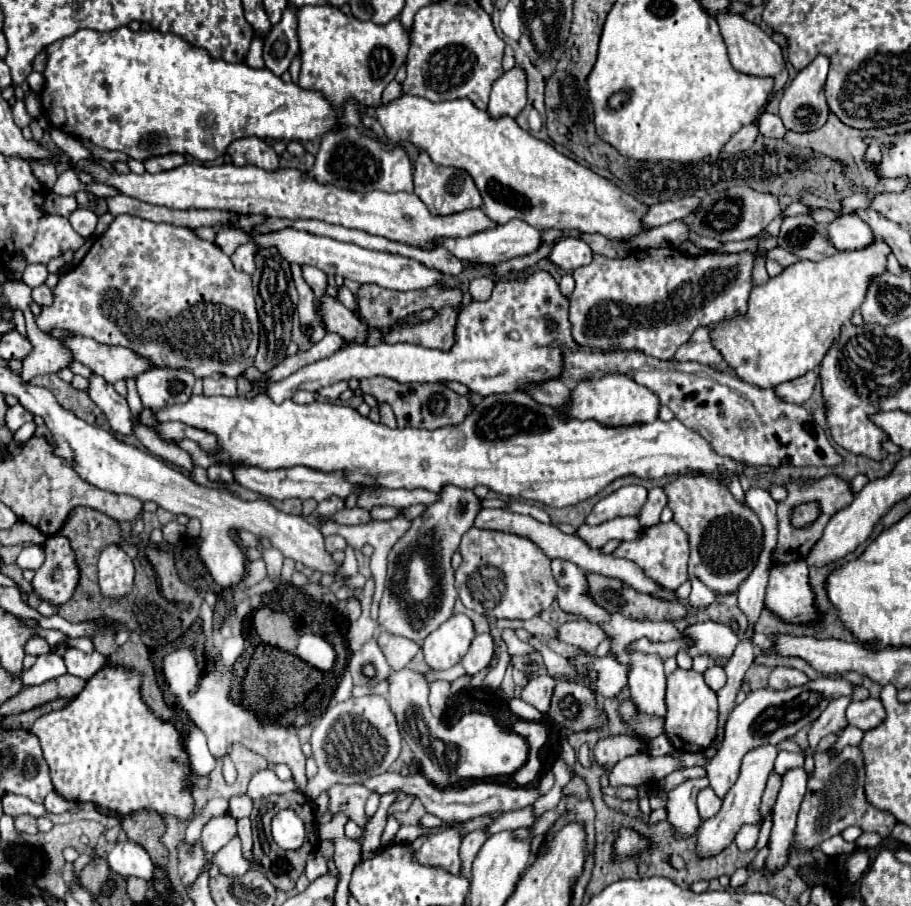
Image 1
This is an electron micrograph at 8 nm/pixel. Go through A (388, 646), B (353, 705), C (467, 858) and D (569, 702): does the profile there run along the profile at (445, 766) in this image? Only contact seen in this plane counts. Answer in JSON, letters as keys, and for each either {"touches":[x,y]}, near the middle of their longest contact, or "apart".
{"A":{"touches":[400,668]},"B":{"touches":[394,717]},"C":"apart","D":"apart"}

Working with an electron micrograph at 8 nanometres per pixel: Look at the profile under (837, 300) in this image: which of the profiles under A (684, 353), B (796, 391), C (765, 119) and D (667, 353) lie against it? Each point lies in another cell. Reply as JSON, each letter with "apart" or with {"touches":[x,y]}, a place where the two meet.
{"A":{"touches":[717,347]},"B":{"touches":[794,378]},"C":"apart","D":{"touches":[737,315]}}

